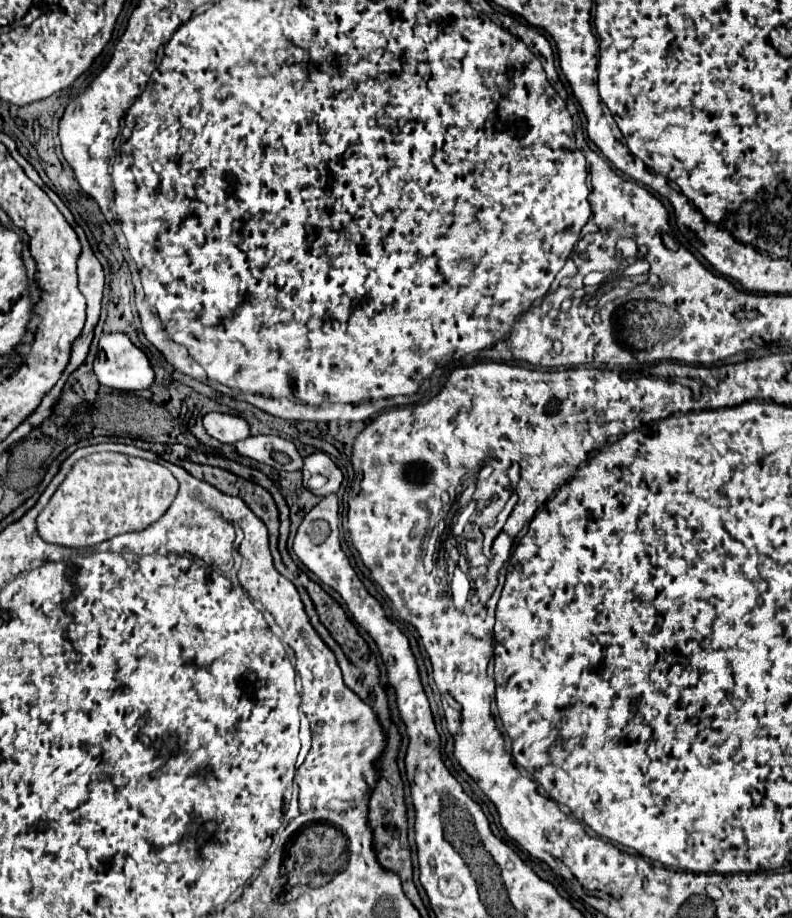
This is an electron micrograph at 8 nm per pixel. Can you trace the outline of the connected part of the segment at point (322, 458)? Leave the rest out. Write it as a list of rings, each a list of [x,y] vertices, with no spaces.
[[[313,453],[309,457],[305,457],[305,465],[303,465],[303,479],[309,479],[311,475],[325,475],[327,483],[317,491],[317,495],[329,495],[335,493],[343,481],[343,473],[339,471],[339,467],[329,459],[329,455],[325,453]]]

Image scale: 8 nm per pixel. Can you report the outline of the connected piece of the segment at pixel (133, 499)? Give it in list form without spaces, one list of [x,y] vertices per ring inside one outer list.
[[[98,452],[79,459],[37,517],[39,535],[47,543],[91,547],[119,533],[141,531],[155,523],[177,495],[177,479],[159,463],[116,452]]]

